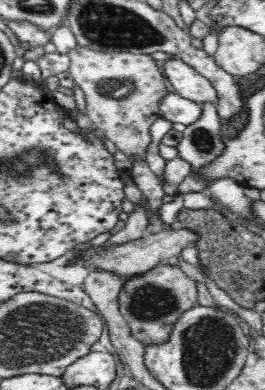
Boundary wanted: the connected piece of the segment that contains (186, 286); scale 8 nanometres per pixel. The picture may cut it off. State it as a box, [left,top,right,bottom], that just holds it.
[118,262,200,345]

